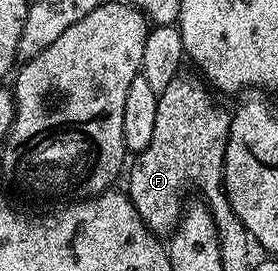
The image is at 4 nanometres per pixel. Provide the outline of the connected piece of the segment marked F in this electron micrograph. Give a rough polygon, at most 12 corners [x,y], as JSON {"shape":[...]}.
{"shape":[[200,76],[157,95],[129,202],[165,235],[185,184],[225,168],[230,114]]}

